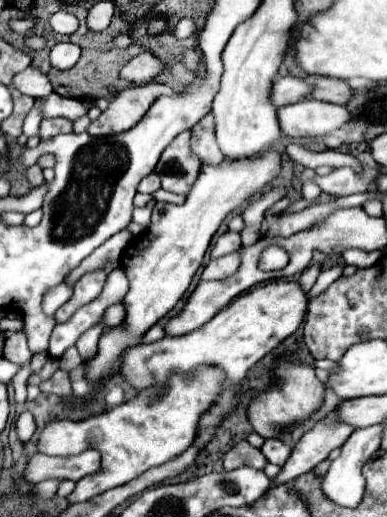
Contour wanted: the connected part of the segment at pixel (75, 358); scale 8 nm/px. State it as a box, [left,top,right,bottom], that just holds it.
[60,347,82,371]

